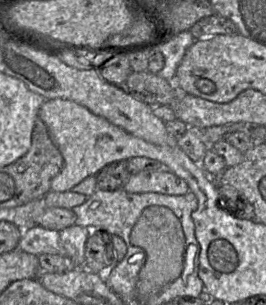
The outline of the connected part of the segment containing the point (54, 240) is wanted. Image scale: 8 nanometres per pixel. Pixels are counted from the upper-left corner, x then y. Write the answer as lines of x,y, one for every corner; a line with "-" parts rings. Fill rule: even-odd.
39,225
23,230
18,248
24,252
40,254
58,254
65,256
65,250
60,242
60,231
45,229

